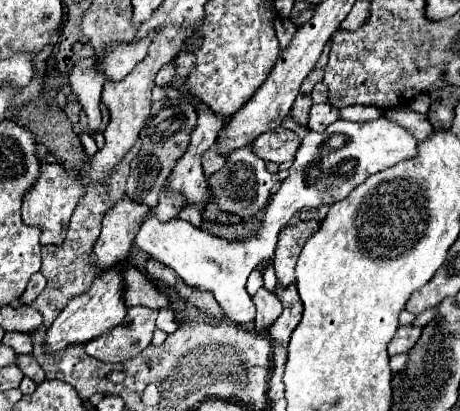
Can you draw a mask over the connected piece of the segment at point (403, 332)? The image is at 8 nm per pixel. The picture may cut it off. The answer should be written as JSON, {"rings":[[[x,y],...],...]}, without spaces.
{"rings":[[[412,324],[400,326],[400,328],[396,330],[394,340],[388,344],[388,354],[394,356],[394,354],[404,354],[404,352],[408,352],[408,350],[416,344],[420,332],[422,332],[422,330],[420,330],[418,326],[412,326]]]}

